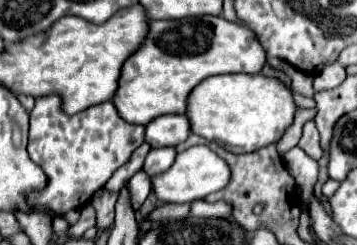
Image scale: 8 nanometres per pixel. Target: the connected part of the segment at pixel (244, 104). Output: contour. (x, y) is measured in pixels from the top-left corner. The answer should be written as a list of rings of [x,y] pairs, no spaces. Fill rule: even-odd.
[[[213,75],[201,81],[187,99],[187,119],[191,123],[191,133],[205,137],[207,141],[219,143],[229,153],[251,153],[269,143],[275,143],[283,137],[285,129],[293,123],[297,105],[291,91],[273,77],[263,75]]]

